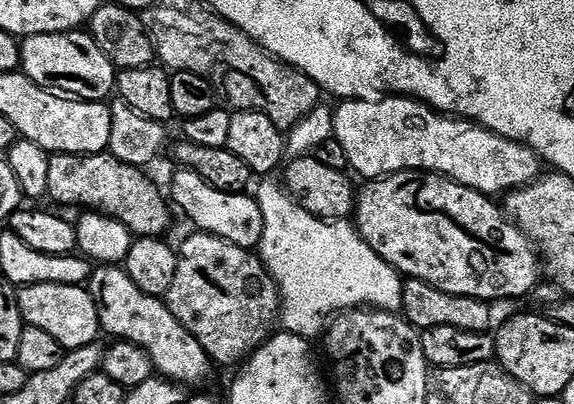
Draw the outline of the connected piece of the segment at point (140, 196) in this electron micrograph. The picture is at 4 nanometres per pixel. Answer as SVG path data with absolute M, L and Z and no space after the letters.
M109 152L93 155L79 155L76 153L55 153L48 163L48 191L46 197L54 200L58 205L83 205L86 211L105 213L107 217L114 217L124 227L128 227L135 238L162 237L165 229L170 225L171 202L167 194L154 186L150 177L145 177L143 170L136 165L120 163L120 159L110 156Z

